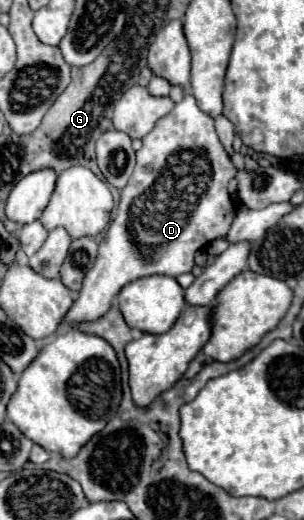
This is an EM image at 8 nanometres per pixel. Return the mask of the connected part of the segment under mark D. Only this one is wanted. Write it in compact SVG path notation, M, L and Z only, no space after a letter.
M185 95L183 101L175 103L173 111L165 115L151 133L143 137L143 147L137 151L135 171L121 191L121 201L117 207L117 215L111 221L103 241L99 243L99 255L93 269L85 275L79 297L63 317L61 325L77 325L85 321L97 321L103 317L115 295L131 281L149 275L169 275L177 277L181 273L189 273L195 265L195 253L209 245L215 239L225 239L227 231L235 217L235 205L229 197L227 185L237 175L235 165L231 163L229 153L223 149L217 139L213 119L205 115L193 95Z

